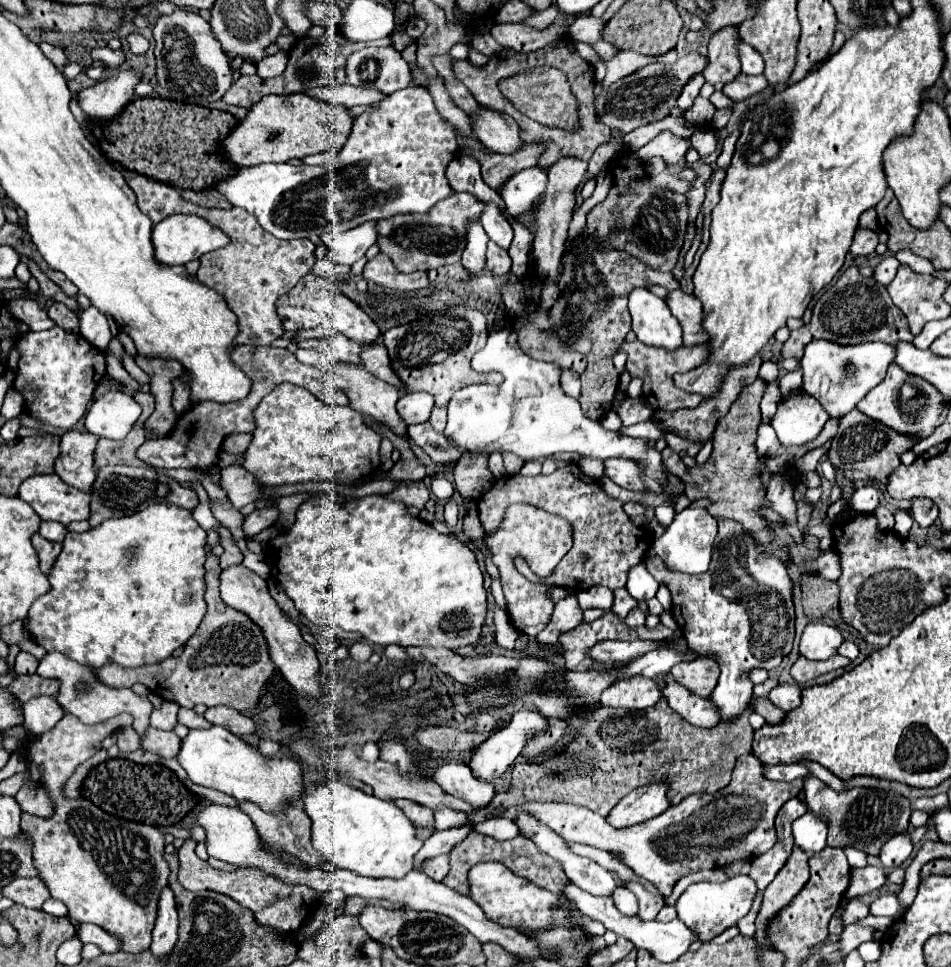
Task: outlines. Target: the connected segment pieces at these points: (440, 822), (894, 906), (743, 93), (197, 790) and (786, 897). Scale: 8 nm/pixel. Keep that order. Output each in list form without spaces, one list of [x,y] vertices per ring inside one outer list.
[[[434,810],[436,816],[436,830],[446,830],[452,826],[458,826],[462,822],[466,822],[466,814],[464,812],[454,812],[454,810]]]
[[[894,894],[878,896],[870,904],[870,914],[874,914],[874,916],[896,916],[898,910],[900,910],[900,904],[898,904],[898,898]]]
[[[740,74],[734,82],[726,84],[722,92],[724,92],[728,98],[732,98],[734,102],[740,102],[740,100],[746,100],[746,98],[750,98],[750,96],[766,90],[768,86],[770,86],[770,84],[768,84],[768,80],[766,80],[762,74],[760,74],[760,76]]]
[[[186,780],[184,782],[194,794],[198,794],[198,796],[204,796],[204,798],[210,798],[210,800],[218,800],[218,802],[224,802],[224,804],[230,804],[230,806],[236,806],[236,800],[234,798],[228,798],[226,794],[222,794],[222,792],[216,792],[216,790],[208,790],[208,788],[202,788],[202,786],[196,786],[196,784],[192,784],[190,780]]]
[[[794,846],[790,858],[784,864],[784,868],[776,874],[776,878],[764,890],[764,902],[762,902],[758,918],[756,918],[756,942],[760,946],[770,948],[770,944],[766,940],[766,924],[768,924],[768,920],[774,918],[774,914],[780,912],[784,906],[788,906],[792,902],[792,898],[808,882],[808,878],[810,878],[808,858],[810,856],[802,848]]]

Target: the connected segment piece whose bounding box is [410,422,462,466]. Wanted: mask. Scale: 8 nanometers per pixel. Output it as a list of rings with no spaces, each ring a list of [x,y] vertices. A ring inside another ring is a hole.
[[[424,422],[424,426],[416,426],[416,430],[410,430],[410,436],[436,464],[456,466],[462,456],[462,450],[450,444],[450,440],[444,434],[438,434],[428,422]]]

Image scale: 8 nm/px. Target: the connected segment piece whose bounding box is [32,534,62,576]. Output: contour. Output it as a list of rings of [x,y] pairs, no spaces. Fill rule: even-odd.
[[[34,534],[32,544],[34,544],[34,548],[36,548],[36,552],[38,552],[38,558],[40,558],[40,570],[48,576],[48,572],[52,570],[52,564],[56,562],[56,556],[62,552],[62,544],[48,542],[48,540],[42,538],[40,534]]]

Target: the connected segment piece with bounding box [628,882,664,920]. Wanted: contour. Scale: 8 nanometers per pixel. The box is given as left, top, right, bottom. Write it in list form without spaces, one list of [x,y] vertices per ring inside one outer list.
[[[630,882],[628,884],[628,890],[632,890],[636,896],[638,896],[638,902],[640,902],[640,916],[642,920],[654,920],[656,914],[660,912],[660,908],[664,906],[664,898],[660,894],[652,894],[648,892],[642,884],[638,882]]]

